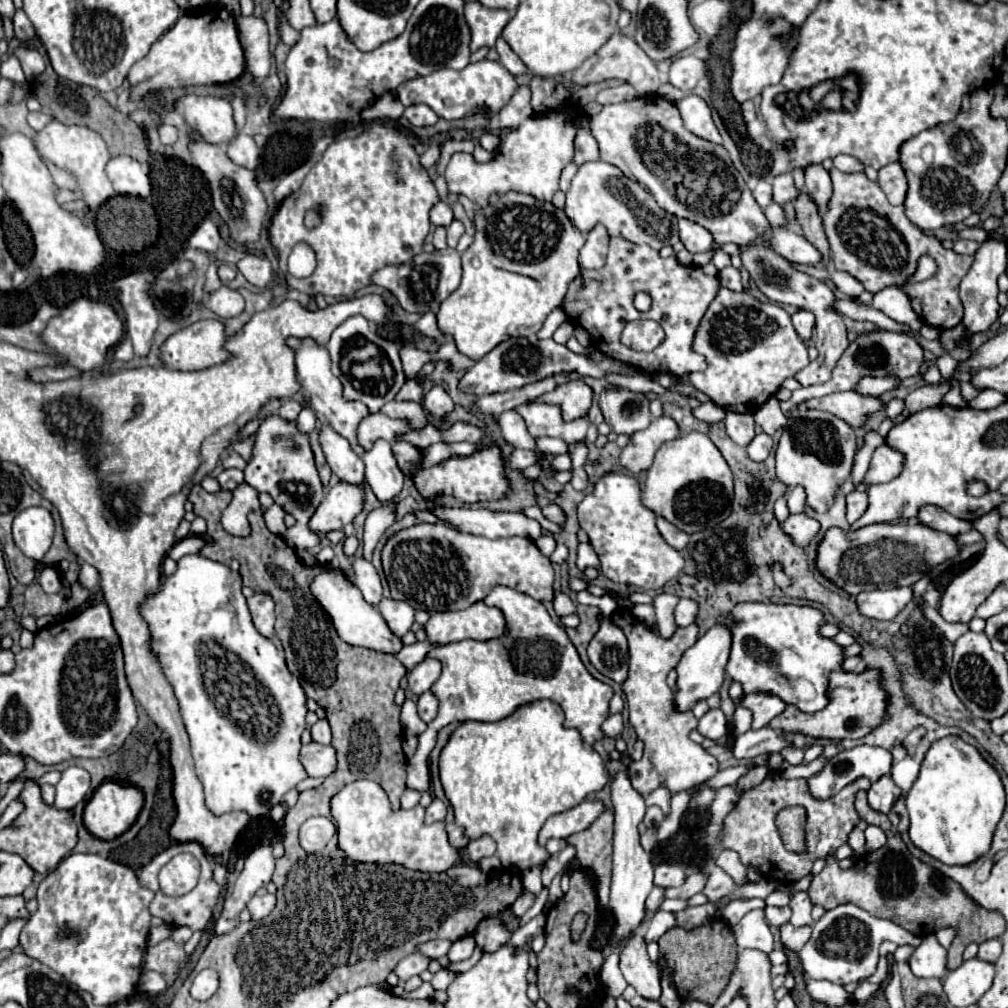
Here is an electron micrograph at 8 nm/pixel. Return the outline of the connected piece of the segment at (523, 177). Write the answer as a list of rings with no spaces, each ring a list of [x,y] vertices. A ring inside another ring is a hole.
[[[527,85],[517,87],[515,95],[509,99],[507,107],[499,111],[501,129],[509,129],[505,143],[487,163],[479,163],[469,153],[455,153],[447,165],[445,179],[449,191],[455,195],[465,195],[479,207],[487,205],[489,195],[505,193],[509,189],[519,193],[531,193],[537,199],[551,201],[559,189],[561,169],[573,161],[573,139],[575,139],[575,119],[579,111],[575,107],[563,107],[561,111],[549,111],[535,117],[531,105],[531,91]]]

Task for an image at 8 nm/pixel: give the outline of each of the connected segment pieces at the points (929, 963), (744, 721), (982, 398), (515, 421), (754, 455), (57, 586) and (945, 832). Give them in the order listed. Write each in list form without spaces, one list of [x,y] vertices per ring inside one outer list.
[[[927,935],[923,943],[913,949],[907,963],[915,977],[941,979],[943,973],[947,973],[947,949],[941,947],[933,935]]]
[[[737,707],[735,709],[735,721],[733,721],[733,729],[737,735],[745,733],[751,729],[751,723],[753,723],[753,715],[747,707]]]
[[[987,389],[987,391],[981,391],[969,405],[971,405],[973,409],[995,409],[995,407],[999,407],[999,405],[1005,403],[1005,401],[1007,401],[1005,395],[1001,395],[999,391]]]
[[[513,411],[501,413],[501,415],[495,417],[495,425],[499,427],[501,437],[505,439],[505,443],[535,453],[539,467],[545,467],[545,469],[551,467],[551,463],[549,463],[549,461],[545,459],[545,455],[539,451],[535,439],[527,433],[527,427],[525,427],[525,423],[523,423],[523,419],[521,419],[519,413],[513,413]]]
[[[759,433],[753,437],[753,441],[747,445],[747,455],[753,459],[753,461],[765,461],[767,455],[771,453],[771,447],[773,447],[773,439],[767,435],[767,433]]]
[[[43,567],[39,573],[39,583],[45,593],[59,593],[61,591],[61,577],[55,567]]]
[[[945,737],[931,745],[921,765],[919,779],[905,795],[905,807],[909,811],[909,837],[913,845],[933,859],[945,865],[967,865],[975,863],[975,859],[983,857],[993,841],[995,827],[1005,809],[1005,791],[997,771],[979,755],[973,745],[963,743],[959,737]]]

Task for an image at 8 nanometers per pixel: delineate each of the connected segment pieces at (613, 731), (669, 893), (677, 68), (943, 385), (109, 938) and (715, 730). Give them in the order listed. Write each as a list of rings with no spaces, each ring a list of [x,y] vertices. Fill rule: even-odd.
[[[621,713],[609,715],[609,717],[605,719],[605,723],[603,723],[603,733],[605,733],[607,737],[617,737],[621,731],[623,731],[623,715],[621,715]]]
[[[695,869],[681,887],[671,887],[671,889],[665,889],[665,897],[667,899],[689,899],[693,897],[695,893],[703,891],[703,885],[705,885],[705,875]]]
[[[693,55],[675,57],[671,61],[671,67],[669,67],[667,83],[689,93],[703,75],[705,75],[705,61],[703,59],[697,59]]]
[[[943,379],[939,385],[929,385],[929,387],[919,387],[913,393],[909,393],[905,397],[905,411],[903,415],[913,415],[921,409],[927,407],[937,407],[939,403],[943,403],[945,393],[951,389],[949,379]]]
[[[75,853],[65,857],[39,885],[39,909],[31,915],[21,931],[21,947],[31,957],[51,967],[79,989],[87,991],[97,1005],[109,1007],[133,995],[141,977],[141,961],[147,949],[151,927],[149,903],[153,891],[139,885],[133,869],[91,853]]]
[[[711,709],[705,717],[699,719],[697,731],[699,731],[705,739],[711,739],[711,741],[723,739],[723,737],[729,733],[729,725],[727,725],[727,719],[725,719],[723,711],[721,711],[721,709]]]

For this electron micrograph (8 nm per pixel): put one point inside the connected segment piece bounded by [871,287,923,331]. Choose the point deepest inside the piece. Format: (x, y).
(893, 302)

